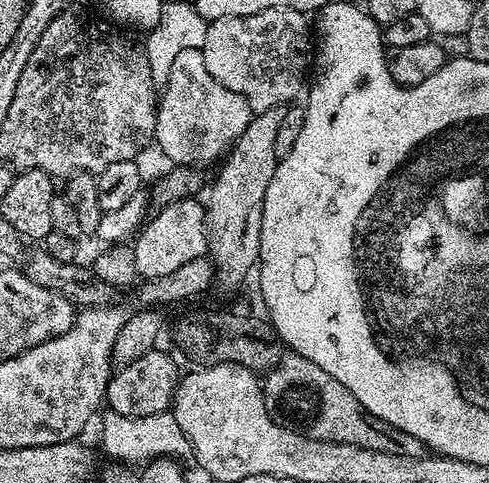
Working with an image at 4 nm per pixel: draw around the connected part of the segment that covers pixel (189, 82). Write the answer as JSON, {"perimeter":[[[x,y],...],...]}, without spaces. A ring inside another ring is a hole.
{"perimeter":[[[201,48],[176,54],[157,101],[156,130],[153,143],[174,166],[217,165],[244,134],[251,118],[248,102],[226,89],[208,72]]]}

